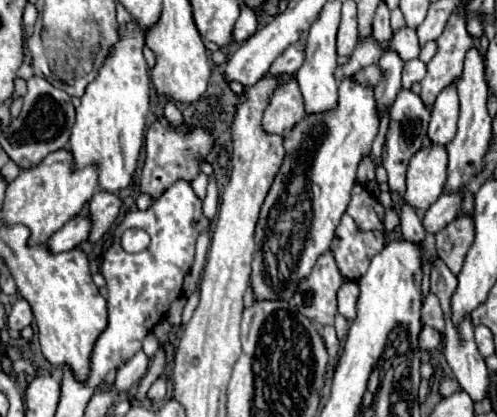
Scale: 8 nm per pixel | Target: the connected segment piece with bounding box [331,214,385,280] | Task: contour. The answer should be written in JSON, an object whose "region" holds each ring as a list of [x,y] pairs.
{"region":[[[343,216],[341,224],[335,230],[331,252],[343,276],[347,280],[359,280],[367,272],[367,264],[375,252],[381,252],[385,244],[383,234],[379,232],[361,232],[351,216]]]}

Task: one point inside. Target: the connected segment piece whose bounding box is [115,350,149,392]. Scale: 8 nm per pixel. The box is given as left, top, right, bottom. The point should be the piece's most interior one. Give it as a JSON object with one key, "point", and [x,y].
{"point":[134,370]}

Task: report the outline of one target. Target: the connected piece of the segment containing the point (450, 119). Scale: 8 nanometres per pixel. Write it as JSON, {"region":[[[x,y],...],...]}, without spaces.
{"region":[[[455,84],[443,88],[431,108],[431,122],[429,122],[429,138],[435,144],[449,144],[457,132],[457,118],[459,118],[459,98],[455,92]]]}

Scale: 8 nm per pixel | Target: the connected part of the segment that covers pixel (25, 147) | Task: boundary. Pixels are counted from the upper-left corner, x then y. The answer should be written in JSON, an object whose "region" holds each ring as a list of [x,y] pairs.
{"region":[[[33,76],[27,80],[27,94],[23,98],[21,116],[9,124],[7,132],[1,136],[1,146],[9,154],[13,162],[21,168],[31,168],[39,164],[49,152],[65,148],[71,136],[71,128],[75,122],[75,108],[71,96],[55,86],[51,86],[45,78]]]}

